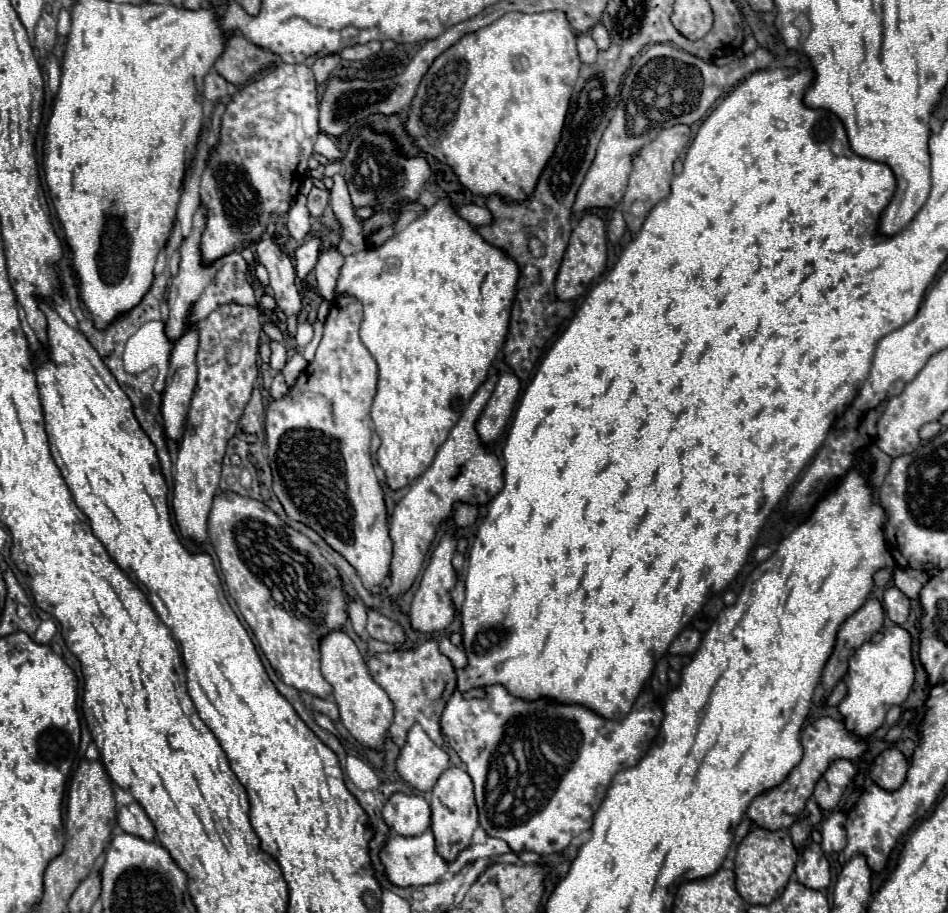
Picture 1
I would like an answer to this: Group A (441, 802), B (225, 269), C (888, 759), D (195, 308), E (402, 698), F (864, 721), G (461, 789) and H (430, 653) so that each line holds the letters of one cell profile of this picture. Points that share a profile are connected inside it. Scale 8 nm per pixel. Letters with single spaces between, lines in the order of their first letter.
A G
B D
C
E H
F

